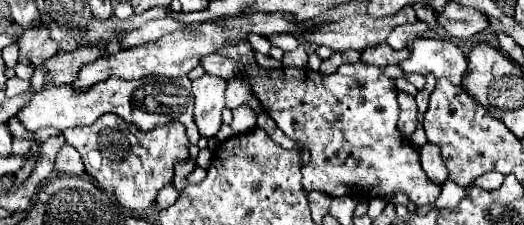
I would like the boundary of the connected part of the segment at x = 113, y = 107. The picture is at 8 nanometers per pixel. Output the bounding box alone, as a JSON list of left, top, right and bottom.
[16,77,200,145]

